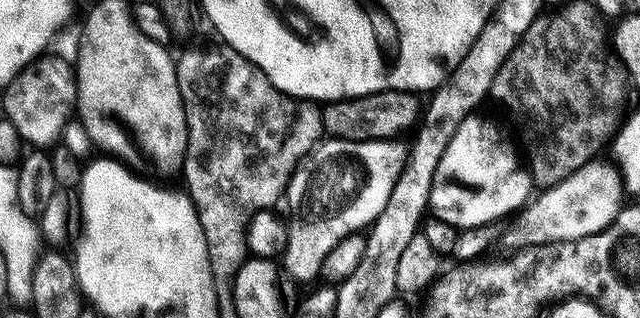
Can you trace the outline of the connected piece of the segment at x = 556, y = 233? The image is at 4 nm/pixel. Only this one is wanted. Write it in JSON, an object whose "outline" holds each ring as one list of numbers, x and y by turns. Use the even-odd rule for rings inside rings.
{"outline":[[593,159,591,162,586,165,579,167,574,173,568,178,564,178,558,185,550,188,545,188,541,193,538,199,533,198,518,214,513,216,512,222,508,227,505,226,503,233,501,234,500,243,503,244,508,251,517,251,522,248,532,247,534,244,544,244,544,243,555,243,558,240,578,240,582,237,593,235,596,232,604,231,605,228,609,226,616,219,617,213,621,209,621,203,623,202,622,197,624,198,623,190,623,176,620,174,619,170,615,169,615,166,609,162,604,163,602,159]]}

